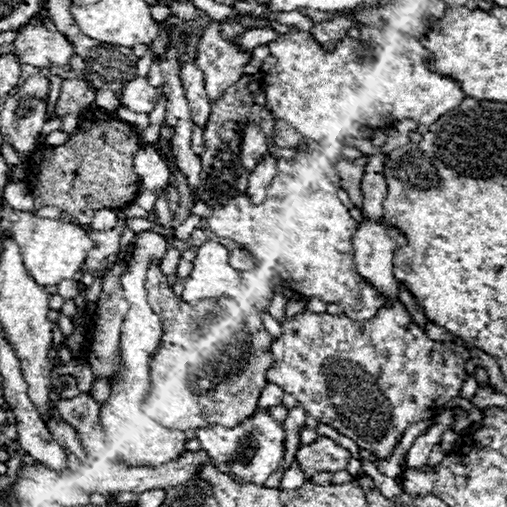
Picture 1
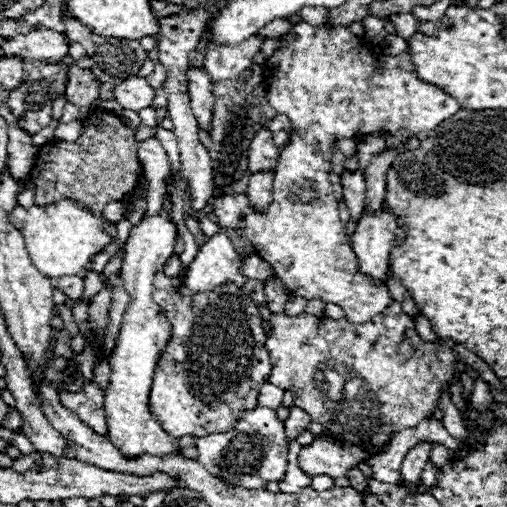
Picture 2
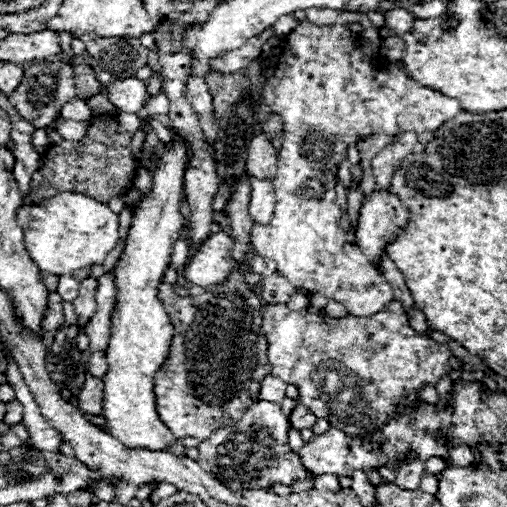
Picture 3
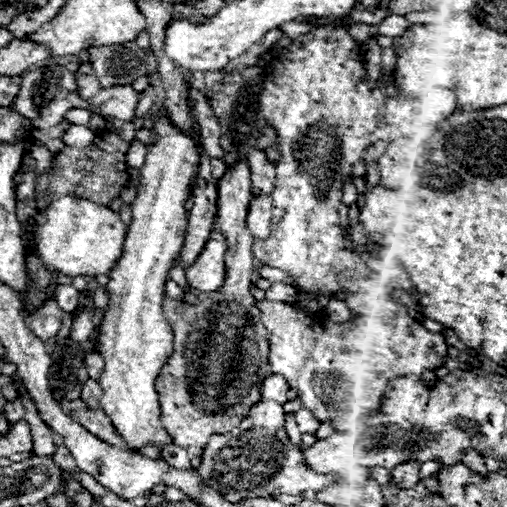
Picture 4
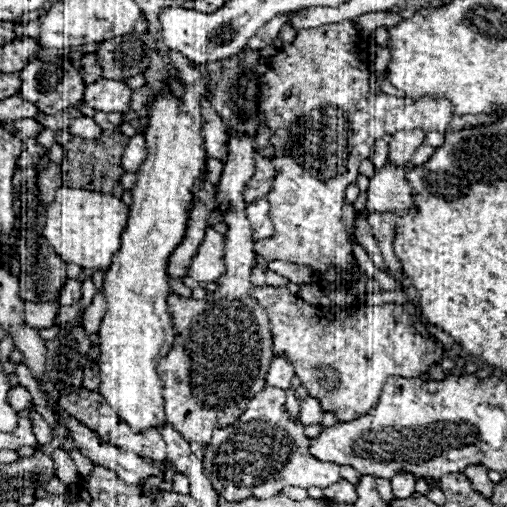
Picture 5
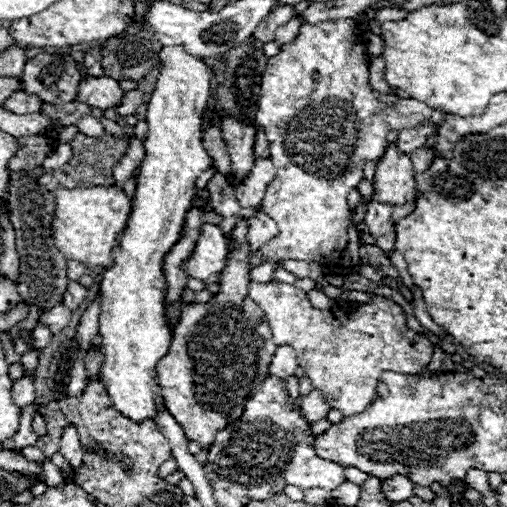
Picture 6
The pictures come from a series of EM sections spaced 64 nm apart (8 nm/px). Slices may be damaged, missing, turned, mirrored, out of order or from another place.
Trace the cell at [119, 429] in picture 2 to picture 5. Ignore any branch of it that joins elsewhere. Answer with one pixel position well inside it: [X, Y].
[137, 332]

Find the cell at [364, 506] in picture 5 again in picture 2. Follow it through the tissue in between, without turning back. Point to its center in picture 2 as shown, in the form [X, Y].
[358, 481]

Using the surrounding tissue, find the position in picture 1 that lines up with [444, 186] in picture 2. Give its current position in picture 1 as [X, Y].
[448, 181]

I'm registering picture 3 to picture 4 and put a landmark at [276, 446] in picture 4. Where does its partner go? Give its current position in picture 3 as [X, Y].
[277, 439]

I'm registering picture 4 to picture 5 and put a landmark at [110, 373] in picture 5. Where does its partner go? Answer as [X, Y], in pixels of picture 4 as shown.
[109, 380]

